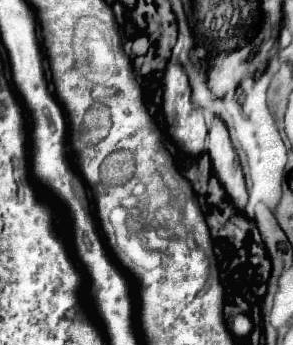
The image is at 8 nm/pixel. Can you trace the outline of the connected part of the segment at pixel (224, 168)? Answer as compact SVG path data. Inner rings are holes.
M217 115L211 119L205 147L209 151L211 165L213 165L213 171L215 171L217 179L225 187L227 195L233 199L233 205L239 211L243 211L245 209L245 199L247 199L247 189L245 189L245 181L243 181L241 163L239 163L239 157L235 153L235 147L231 143L231 139L229 139L227 125Z

